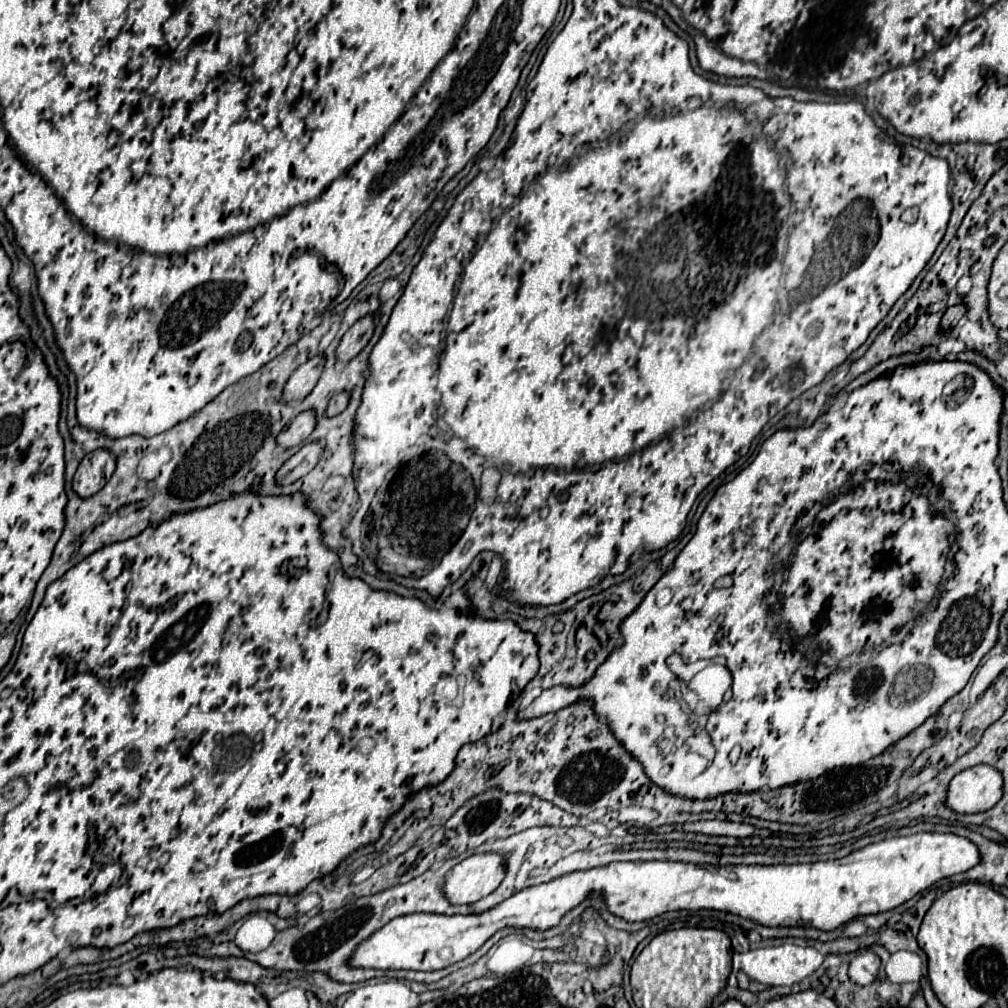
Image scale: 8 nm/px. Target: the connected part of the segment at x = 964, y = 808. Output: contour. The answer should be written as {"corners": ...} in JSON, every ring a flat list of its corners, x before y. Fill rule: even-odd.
{"corners":[[976,765,958,773,948,785,946,805,956,813,980,813,992,809,1002,797,1002,773,990,765]]}

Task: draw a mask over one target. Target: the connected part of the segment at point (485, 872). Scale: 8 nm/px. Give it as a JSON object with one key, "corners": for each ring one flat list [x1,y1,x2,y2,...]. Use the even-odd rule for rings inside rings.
{"corners":[[480,853,458,863,446,877,442,891,448,901,470,905,490,895,506,877,506,861,500,853]]}

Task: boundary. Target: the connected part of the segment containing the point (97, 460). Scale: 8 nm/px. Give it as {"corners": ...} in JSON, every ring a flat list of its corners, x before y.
{"corners":[[96,449,84,455,80,461,72,487,80,497,90,497,98,493,106,481,112,477,116,467,116,459,108,449]]}

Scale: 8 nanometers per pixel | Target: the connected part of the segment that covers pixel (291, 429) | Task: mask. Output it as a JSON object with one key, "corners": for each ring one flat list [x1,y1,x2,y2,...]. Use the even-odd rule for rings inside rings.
{"corners":[[312,409,302,411,290,425,286,425,282,429,282,433,278,435,276,443,282,449,294,447,294,445,302,443,304,439,308,439,308,435,314,431,314,427,316,427,316,413]]}

